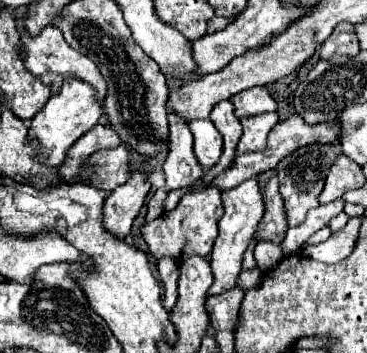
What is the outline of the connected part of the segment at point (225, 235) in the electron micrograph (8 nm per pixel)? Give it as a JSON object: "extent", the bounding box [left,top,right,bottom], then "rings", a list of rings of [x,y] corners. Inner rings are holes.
{"extent":[208,179,264,295],"rings":[[[248,179],[242,185],[222,191],[222,203],[224,203],[224,217],[220,219],[220,233],[216,237],[214,249],[210,253],[210,265],[212,265],[212,273],[214,273],[214,283],[208,291],[208,295],[214,293],[224,293],[226,289],[234,287],[238,273],[242,269],[242,255],[264,215],[264,201],[262,201],[262,191],[258,185],[258,179]]]}

